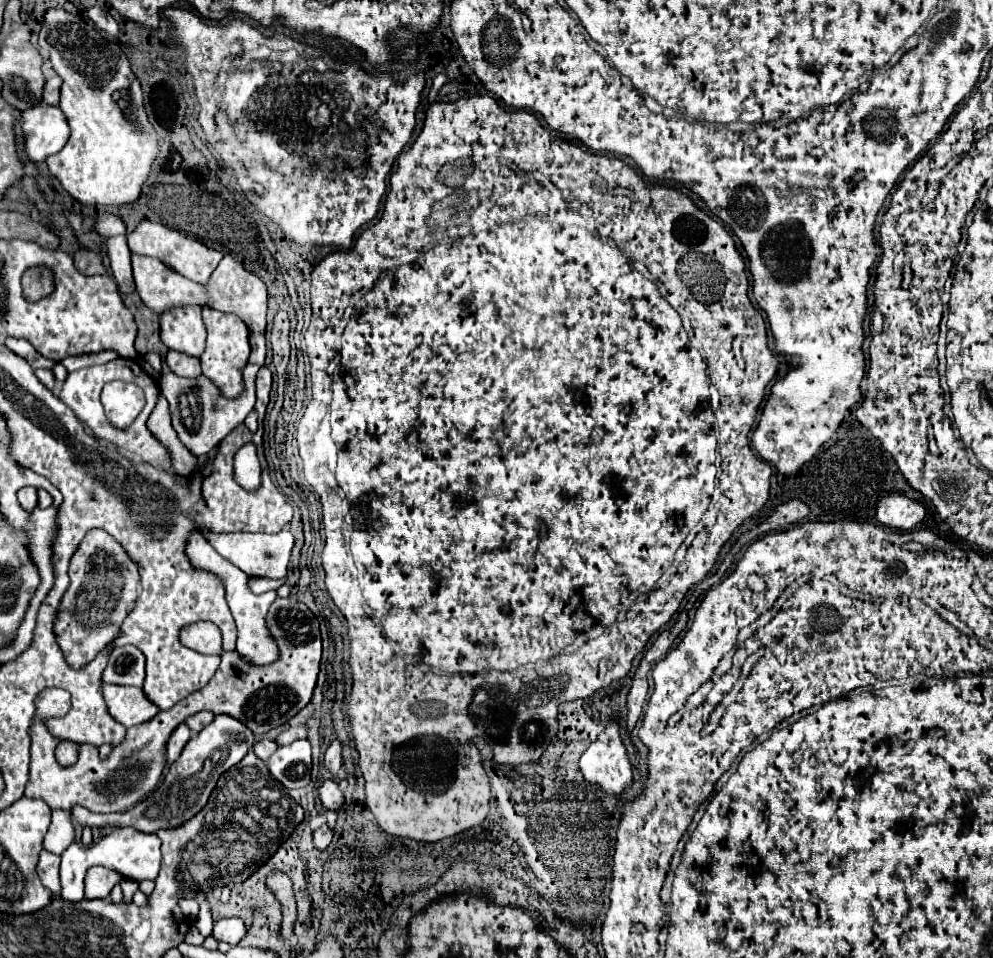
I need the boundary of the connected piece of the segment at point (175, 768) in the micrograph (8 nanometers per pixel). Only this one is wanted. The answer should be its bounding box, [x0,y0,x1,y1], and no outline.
[73,715,253,833]

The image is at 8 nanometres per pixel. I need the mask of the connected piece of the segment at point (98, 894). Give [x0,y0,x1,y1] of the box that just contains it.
[85,867,123,899]

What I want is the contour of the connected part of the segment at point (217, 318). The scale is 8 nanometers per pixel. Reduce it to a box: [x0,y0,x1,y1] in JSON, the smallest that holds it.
[201,309,251,399]

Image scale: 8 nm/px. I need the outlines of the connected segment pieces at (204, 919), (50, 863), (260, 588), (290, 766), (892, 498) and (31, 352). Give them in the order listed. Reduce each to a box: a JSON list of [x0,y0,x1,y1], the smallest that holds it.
[[197,897,213,937],[37,851,61,895],[248,577,286,595],[267,739,311,791],[875,495,925,529],[5,337,55,369]]

